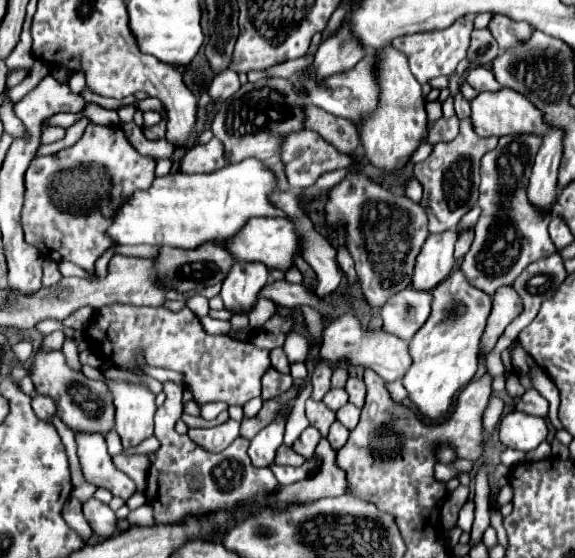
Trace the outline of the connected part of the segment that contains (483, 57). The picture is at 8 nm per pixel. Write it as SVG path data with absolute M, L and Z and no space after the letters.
M488 28L472 32L472 42L466 56L470 60L470 66L488 66L498 54L500 54L500 48L494 36L488 32Z

